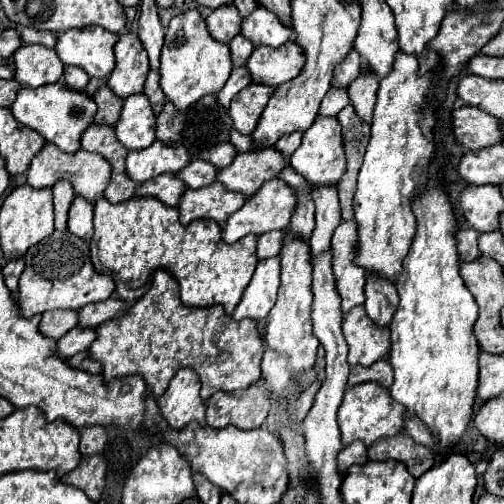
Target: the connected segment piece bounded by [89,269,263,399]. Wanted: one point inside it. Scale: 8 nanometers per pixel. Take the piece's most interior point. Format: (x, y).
(158, 335)

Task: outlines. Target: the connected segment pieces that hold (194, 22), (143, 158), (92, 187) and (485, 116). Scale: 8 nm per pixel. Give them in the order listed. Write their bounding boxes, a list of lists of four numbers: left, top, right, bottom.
[[161,9,233,109],[127,141,191,183],[27,143,111,201],[453,107,501,151]]

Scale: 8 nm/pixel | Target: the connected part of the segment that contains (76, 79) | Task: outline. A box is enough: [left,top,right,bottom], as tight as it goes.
[63,65,89,91]

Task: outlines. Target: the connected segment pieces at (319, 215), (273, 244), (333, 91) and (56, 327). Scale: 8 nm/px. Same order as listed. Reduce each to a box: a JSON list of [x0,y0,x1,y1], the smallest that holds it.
[[309,189,341,257],[257,231,283,259],[319,87,349,117],[41,309,77,339]]

